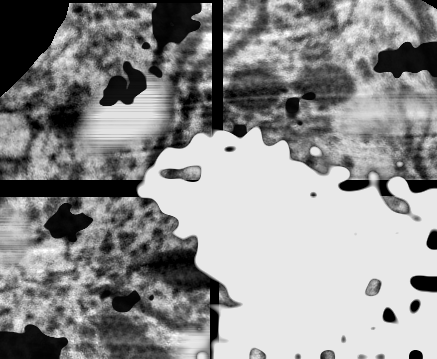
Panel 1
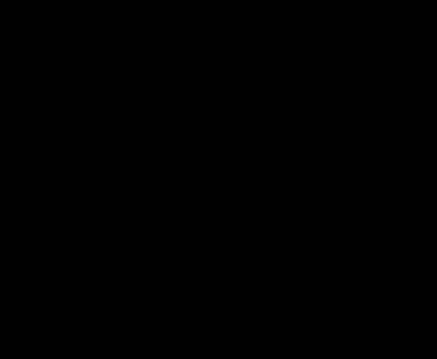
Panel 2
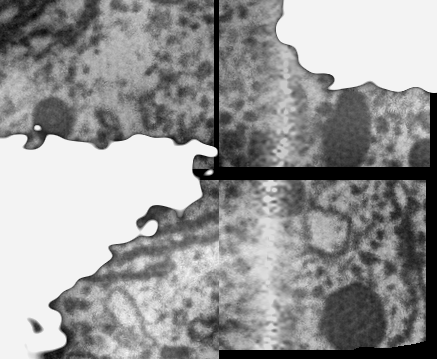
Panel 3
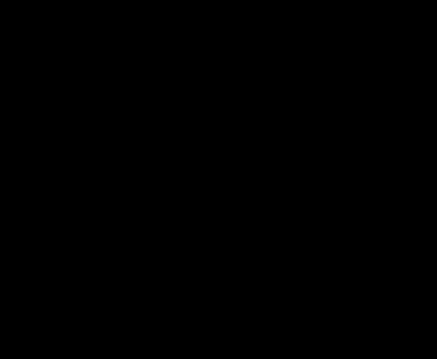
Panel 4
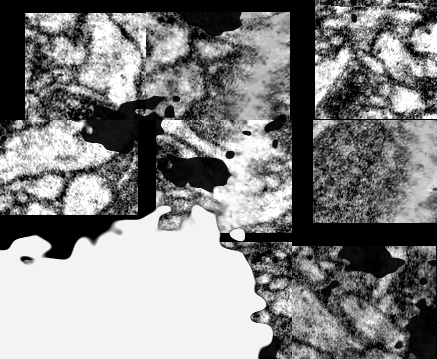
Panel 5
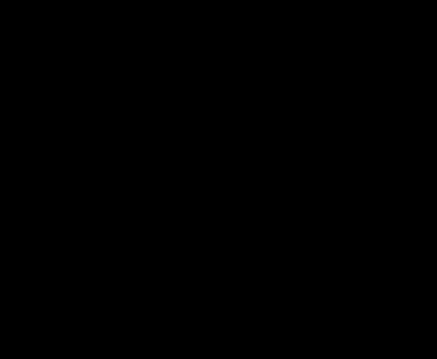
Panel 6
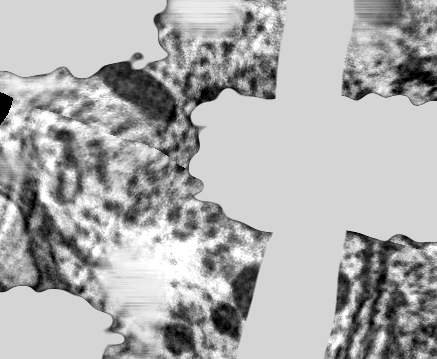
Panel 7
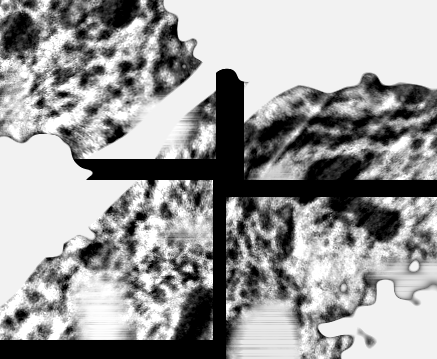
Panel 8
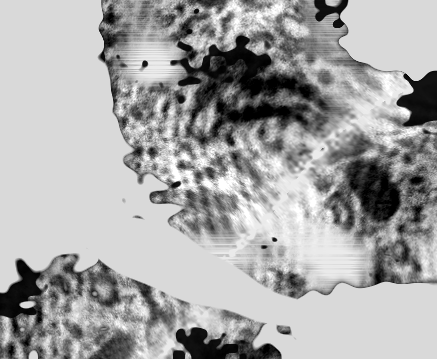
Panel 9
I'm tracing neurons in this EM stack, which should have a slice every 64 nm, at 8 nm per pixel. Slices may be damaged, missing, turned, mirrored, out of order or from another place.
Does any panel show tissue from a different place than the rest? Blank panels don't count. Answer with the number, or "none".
5

